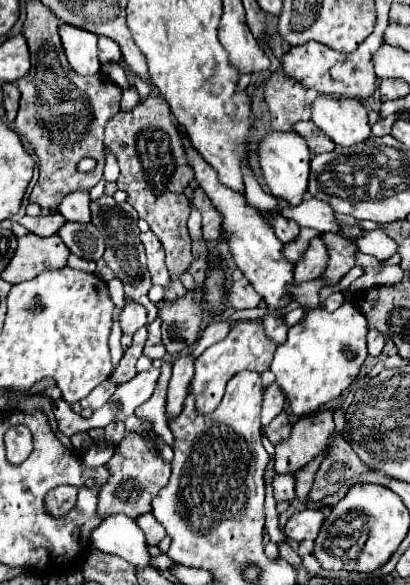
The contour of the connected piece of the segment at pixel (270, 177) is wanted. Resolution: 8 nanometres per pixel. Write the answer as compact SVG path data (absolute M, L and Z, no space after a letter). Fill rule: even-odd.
M273 131L259 143L259 161L263 167L263 175L267 185L271 187L271 193L277 199L285 199L289 207L297 207L303 201L303 195L307 193L307 179L309 179L309 161L311 151L297 133L281 133Z

